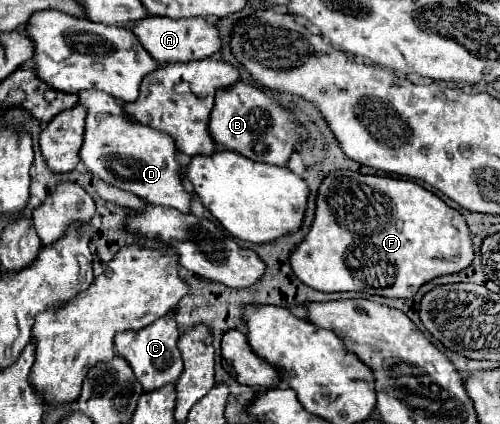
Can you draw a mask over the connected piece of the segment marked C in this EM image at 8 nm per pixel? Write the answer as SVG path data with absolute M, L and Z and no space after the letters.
M158 318L154 324L142 328L142 330L126 330L114 336L114 350L120 358L124 358L132 370L136 380L142 384L144 392L158 390L166 384L172 384L182 374L182 358L176 348L178 340L178 328L172 318Z

